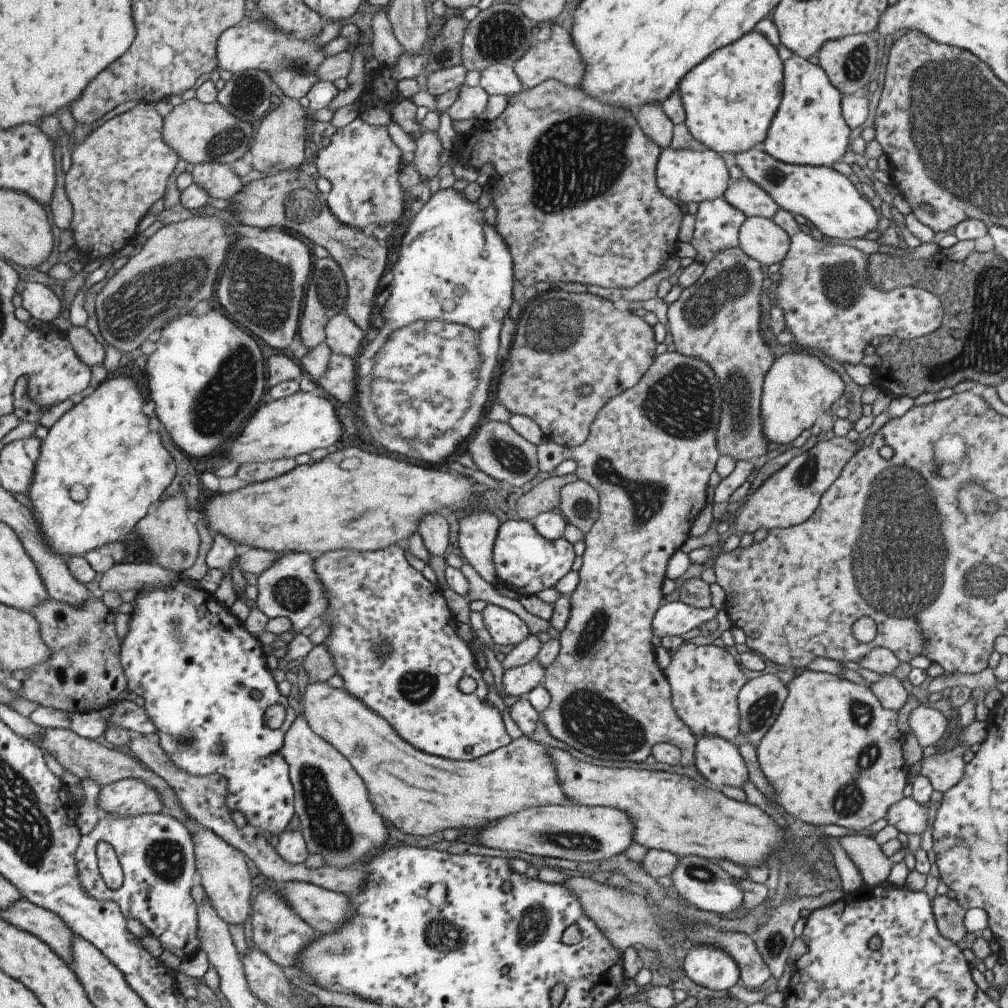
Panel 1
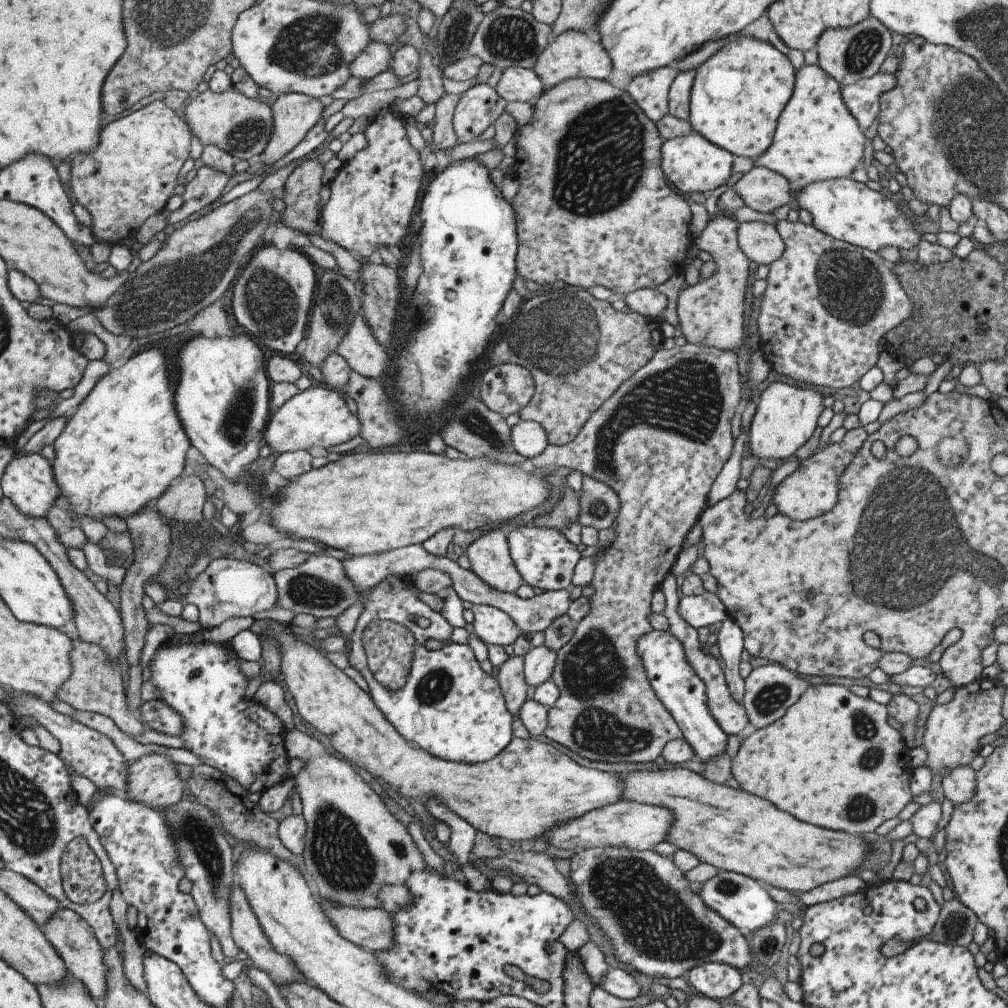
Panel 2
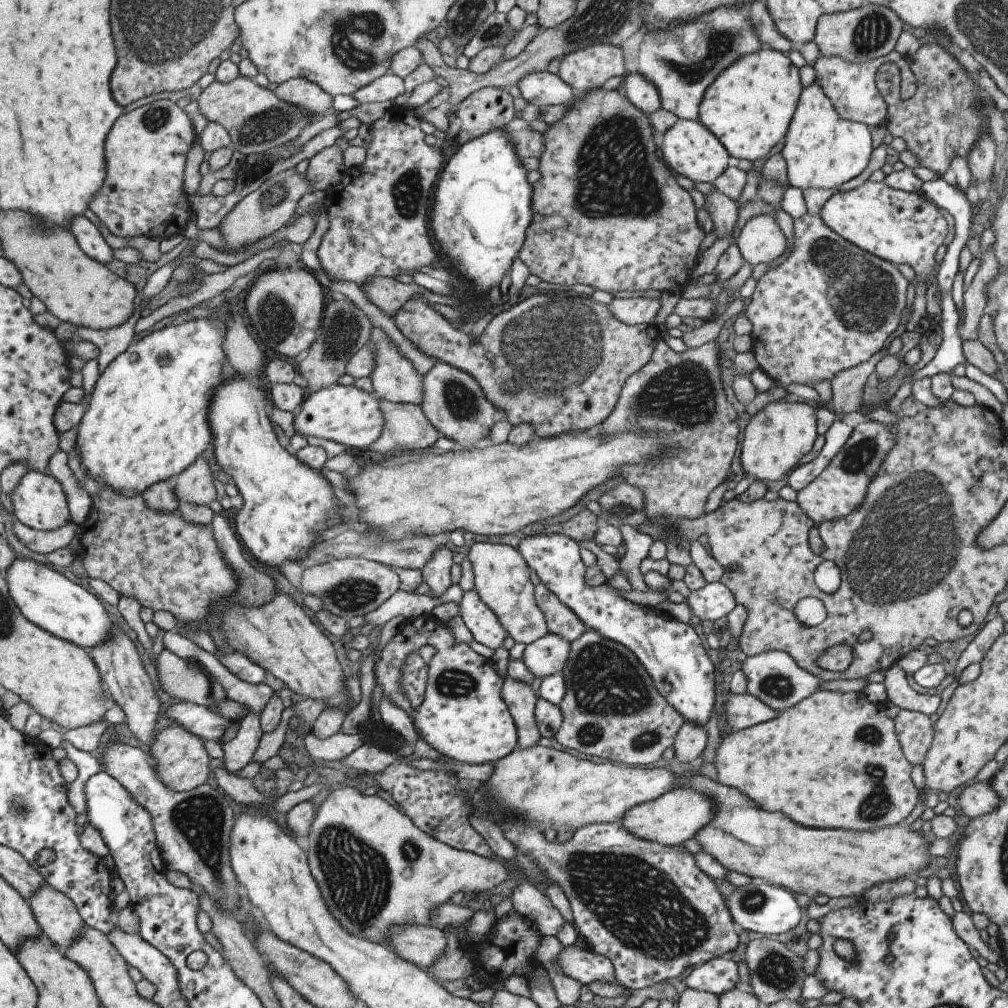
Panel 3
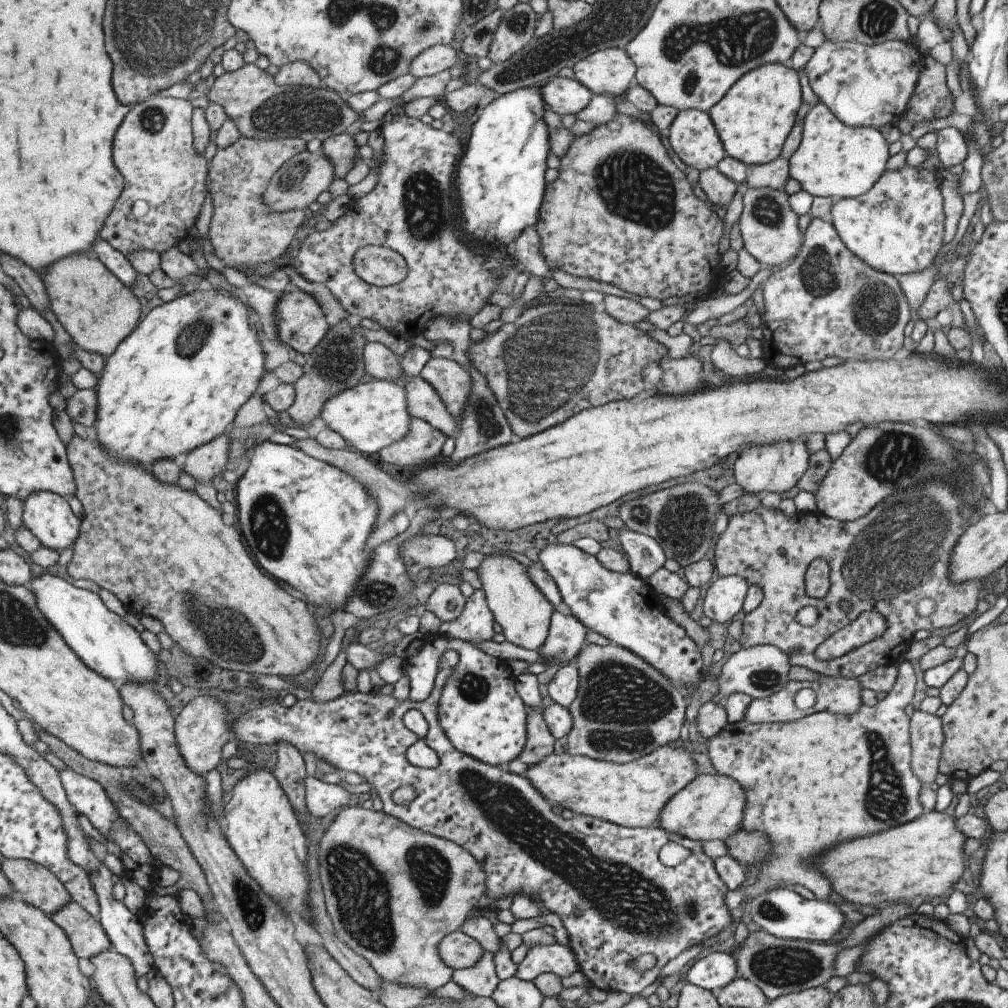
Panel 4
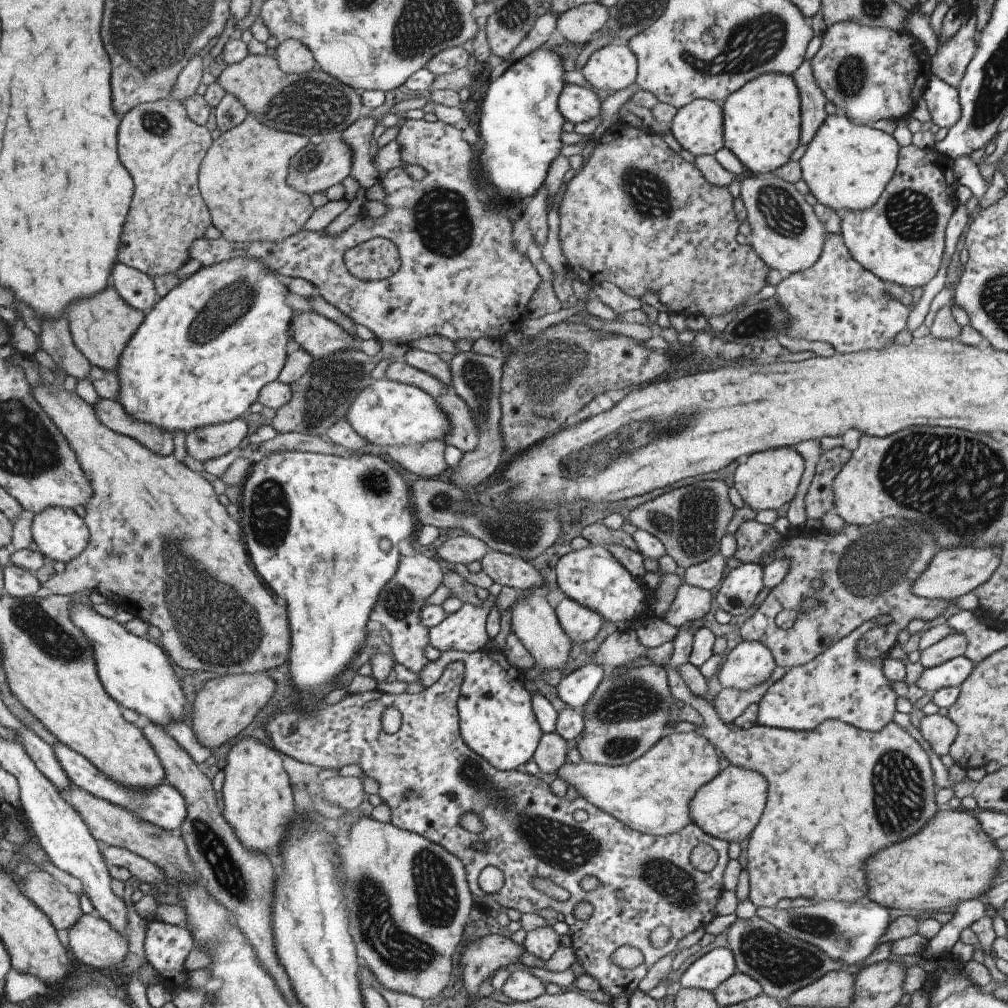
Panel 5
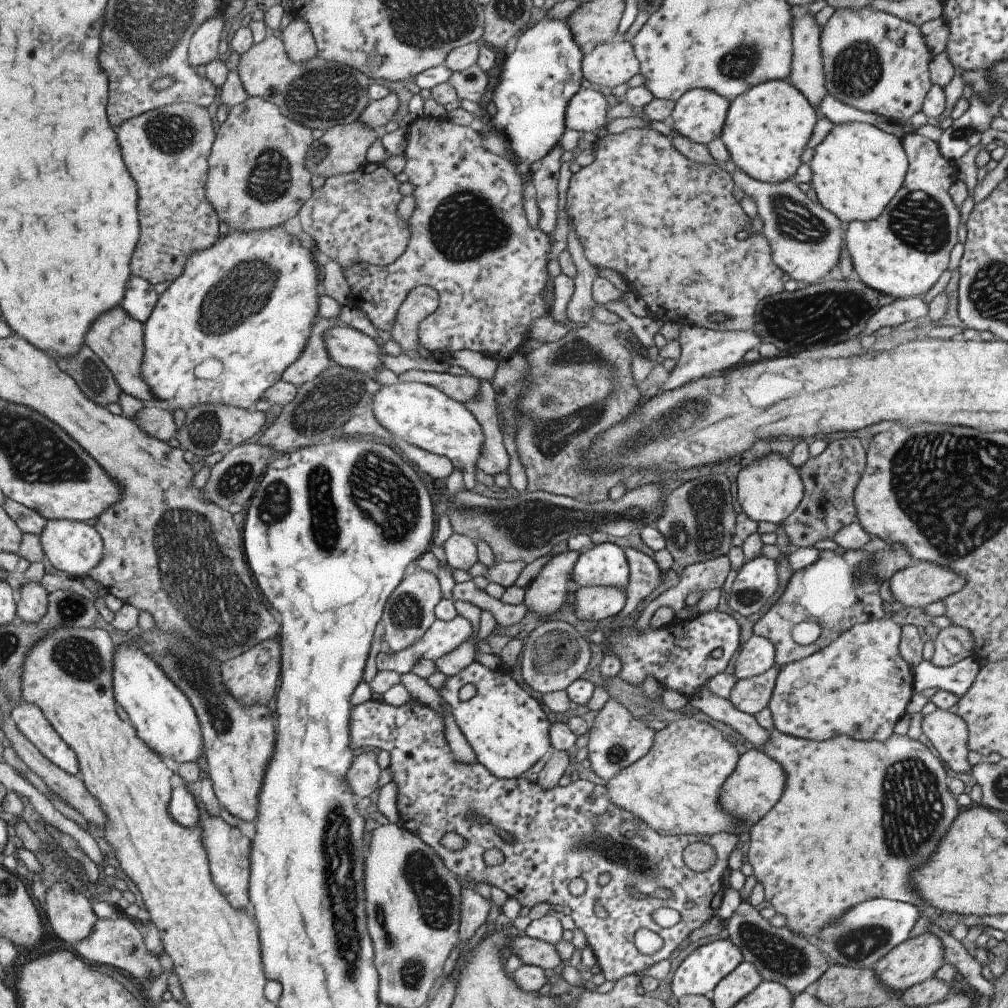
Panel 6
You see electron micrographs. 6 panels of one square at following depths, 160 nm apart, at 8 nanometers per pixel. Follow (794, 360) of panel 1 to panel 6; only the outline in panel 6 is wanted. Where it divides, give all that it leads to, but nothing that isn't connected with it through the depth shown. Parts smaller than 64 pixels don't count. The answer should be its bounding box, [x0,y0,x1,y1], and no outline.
[736,453,804,524]

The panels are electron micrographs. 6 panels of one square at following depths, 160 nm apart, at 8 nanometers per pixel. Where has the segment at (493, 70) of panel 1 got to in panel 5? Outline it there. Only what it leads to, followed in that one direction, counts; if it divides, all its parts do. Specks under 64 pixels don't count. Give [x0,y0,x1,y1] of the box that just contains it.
[557,83,600,124]

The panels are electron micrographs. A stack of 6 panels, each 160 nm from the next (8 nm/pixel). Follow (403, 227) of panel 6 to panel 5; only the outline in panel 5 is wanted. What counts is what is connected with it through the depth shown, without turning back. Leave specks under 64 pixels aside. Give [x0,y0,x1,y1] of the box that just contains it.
[344,237,400,281]

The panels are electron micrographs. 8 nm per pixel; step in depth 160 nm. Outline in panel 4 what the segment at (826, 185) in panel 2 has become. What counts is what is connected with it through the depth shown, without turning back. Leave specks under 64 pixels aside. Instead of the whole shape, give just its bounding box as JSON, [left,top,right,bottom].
[829,163,944,276]

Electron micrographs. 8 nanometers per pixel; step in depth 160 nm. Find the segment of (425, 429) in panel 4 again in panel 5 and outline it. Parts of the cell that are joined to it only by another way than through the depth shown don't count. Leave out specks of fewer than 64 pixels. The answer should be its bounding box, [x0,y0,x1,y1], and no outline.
[385,439,446,478]

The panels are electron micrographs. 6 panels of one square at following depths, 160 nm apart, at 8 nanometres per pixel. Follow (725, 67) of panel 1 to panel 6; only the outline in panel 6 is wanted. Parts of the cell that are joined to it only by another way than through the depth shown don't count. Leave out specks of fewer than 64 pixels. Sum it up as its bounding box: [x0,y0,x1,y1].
[720,79,817,182]

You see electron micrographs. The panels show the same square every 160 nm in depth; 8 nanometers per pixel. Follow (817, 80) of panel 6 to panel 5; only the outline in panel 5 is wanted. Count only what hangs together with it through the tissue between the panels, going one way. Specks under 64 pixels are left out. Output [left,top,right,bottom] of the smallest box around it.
[791,60,827,146]

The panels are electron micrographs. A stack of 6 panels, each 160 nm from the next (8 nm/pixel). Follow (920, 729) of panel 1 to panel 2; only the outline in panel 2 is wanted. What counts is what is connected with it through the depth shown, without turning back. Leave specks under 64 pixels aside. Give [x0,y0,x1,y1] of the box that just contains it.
[922,678,1004,774]

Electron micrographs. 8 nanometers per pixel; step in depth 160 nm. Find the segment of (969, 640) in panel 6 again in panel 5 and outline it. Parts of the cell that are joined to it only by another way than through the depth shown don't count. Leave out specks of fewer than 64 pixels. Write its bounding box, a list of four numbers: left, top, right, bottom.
[919,630,965,668]

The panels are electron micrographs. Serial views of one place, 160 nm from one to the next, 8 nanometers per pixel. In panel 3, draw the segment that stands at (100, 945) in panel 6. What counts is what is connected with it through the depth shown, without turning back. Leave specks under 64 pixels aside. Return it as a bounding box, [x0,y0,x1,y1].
[28,883,85,948]

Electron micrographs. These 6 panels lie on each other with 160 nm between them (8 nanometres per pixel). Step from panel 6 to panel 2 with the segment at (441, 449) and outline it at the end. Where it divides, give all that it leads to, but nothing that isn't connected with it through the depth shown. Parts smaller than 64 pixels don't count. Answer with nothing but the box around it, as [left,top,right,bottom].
[263,386,361,453]

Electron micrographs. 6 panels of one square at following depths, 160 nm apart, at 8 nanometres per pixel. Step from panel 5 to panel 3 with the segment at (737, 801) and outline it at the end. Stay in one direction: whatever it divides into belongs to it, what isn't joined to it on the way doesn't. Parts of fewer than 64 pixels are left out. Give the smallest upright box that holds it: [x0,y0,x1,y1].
[615,789,714,846]

